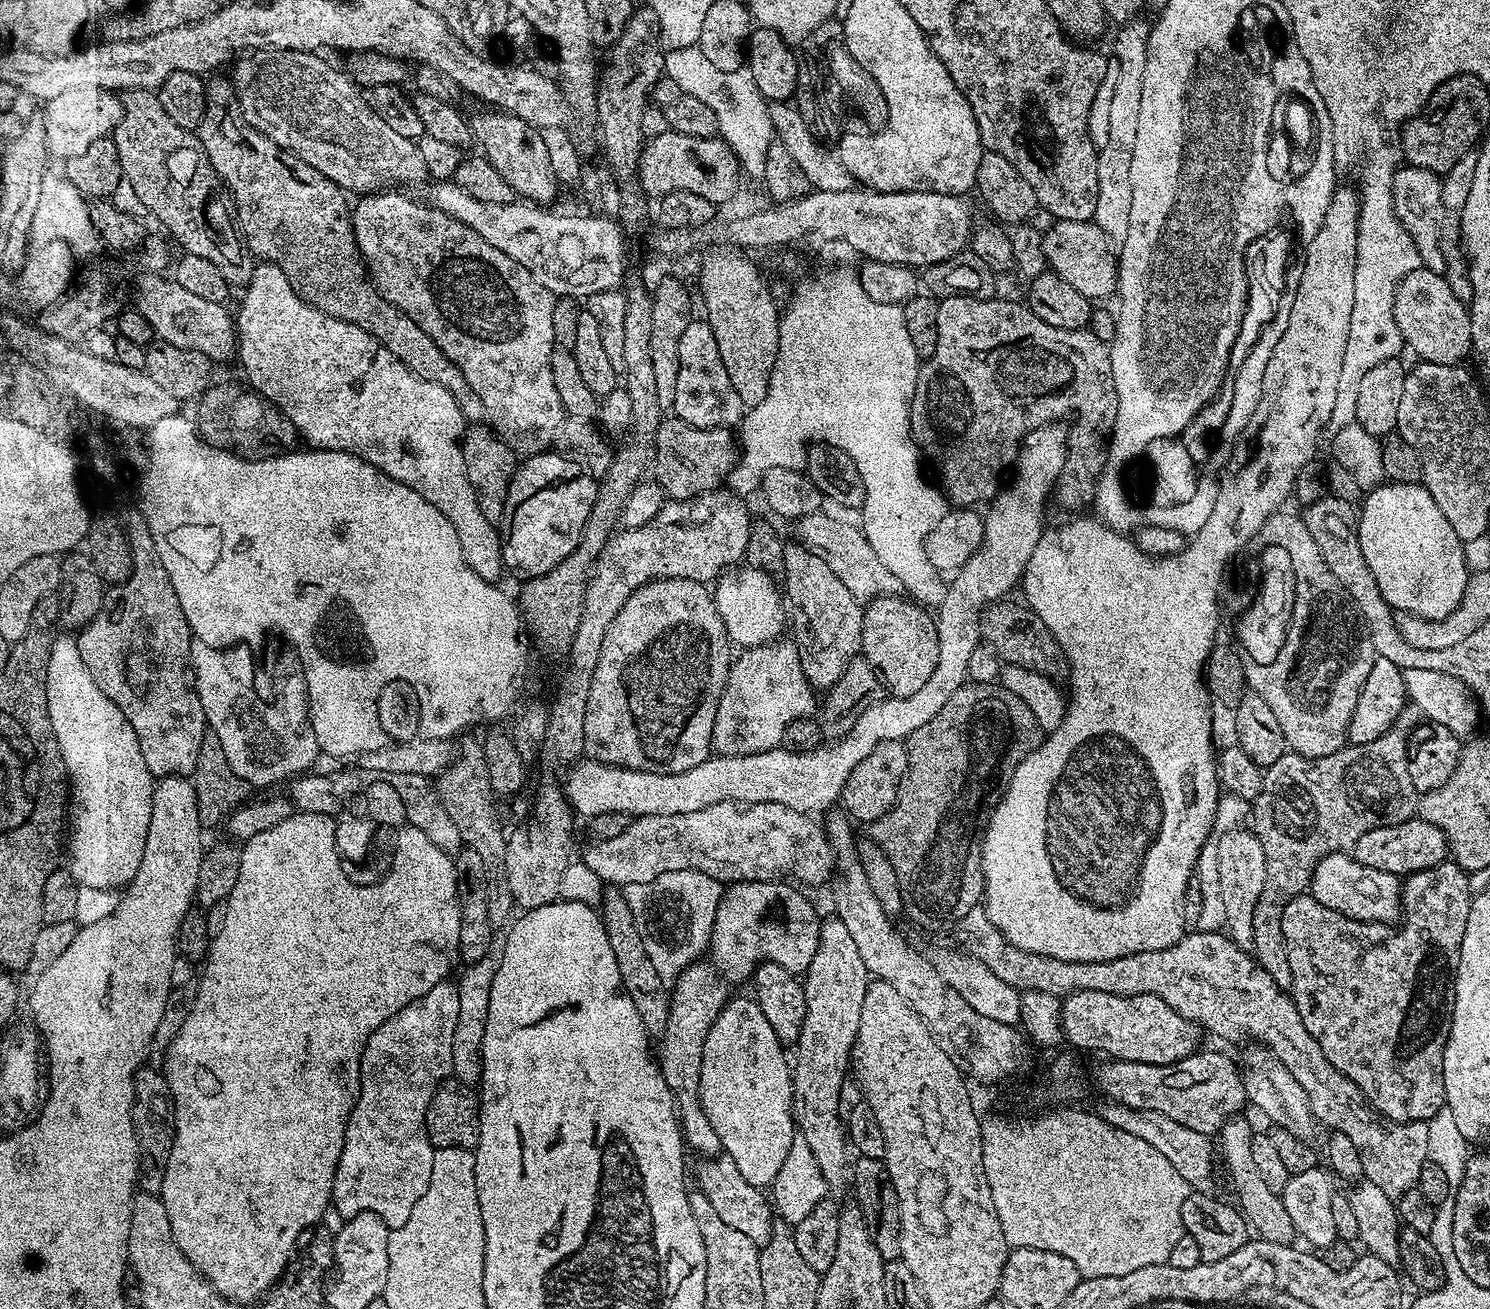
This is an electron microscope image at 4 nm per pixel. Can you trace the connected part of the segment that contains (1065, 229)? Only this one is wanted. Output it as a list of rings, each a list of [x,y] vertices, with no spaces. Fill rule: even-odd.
[[[1056,220],[1053,225],[1049,232],[1043,233],[1047,267],[1056,272],[1058,278],[1070,282],[1070,286],[1074,286],[1074,290],[1078,290],[1078,294],[1082,294],[1087,300],[1104,302],[1118,288],[1118,256],[1106,234],[1102,234],[1100,227],[1092,220]]]

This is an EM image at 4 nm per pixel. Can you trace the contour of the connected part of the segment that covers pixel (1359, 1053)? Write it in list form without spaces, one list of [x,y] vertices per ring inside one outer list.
[[[1445,862],[1427,868],[1421,872],[1412,872],[1402,880],[1402,919],[1398,927],[1392,924],[1351,920],[1348,916],[1338,914],[1338,910],[1330,910],[1330,906],[1322,906],[1310,894],[1295,896],[1282,910],[1282,938],[1286,942],[1286,958],[1290,962],[1292,986],[1290,995],[1296,1004],[1298,1014],[1302,1014],[1302,1022],[1306,1030],[1326,1054],[1326,1062],[1334,1066],[1360,1091],[1361,1097],[1370,1105],[1373,1112],[1385,1120],[1393,1120],[1395,1124],[1405,1124],[1415,1120],[1430,1121],[1445,1107],[1444,1099],[1444,1047],[1448,1041],[1448,1031],[1452,1025],[1452,999],[1456,993],[1456,971],[1462,946],[1462,934],[1466,934],[1466,922],[1472,909],[1474,888],[1468,885],[1469,873],[1455,862]]]

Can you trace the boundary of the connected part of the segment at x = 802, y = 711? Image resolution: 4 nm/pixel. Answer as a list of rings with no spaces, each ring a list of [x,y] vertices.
[[[777,638],[770,644],[760,644],[756,648],[741,651],[741,656],[731,661],[712,727],[712,748],[715,755],[745,756],[779,748],[785,726],[803,716],[812,716],[817,711],[818,696],[802,670],[800,649],[791,639],[784,639]]]

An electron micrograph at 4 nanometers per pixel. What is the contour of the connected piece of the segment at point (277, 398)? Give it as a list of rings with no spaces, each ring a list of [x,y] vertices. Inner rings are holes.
[[[271,266],[265,269],[261,276],[259,273],[258,281],[247,289],[244,322],[242,320],[240,324],[243,348],[244,343],[248,344],[244,348],[247,383],[282,409],[293,429],[303,439],[305,436],[313,449],[354,454],[390,478],[410,486],[410,490],[418,490],[426,502],[434,502],[434,506],[450,518],[450,526],[458,530],[458,542],[462,542],[462,554],[470,570],[483,580],[499,581],[500,572],[505,571],[500,549],[502,536],[497,525],[486,522],[486,514],[482,514],[482,506],[478,506],[474,486],[470,486],[460,449],[466,421],[458,402],[454,402],[454,394],[450,394],[446,386],[438,386],[436,382],[414,374],[397,356],[390,354],[382,342],[366,334],[366,330],[327,316],[313,304],[305,302],[282,270]]]

